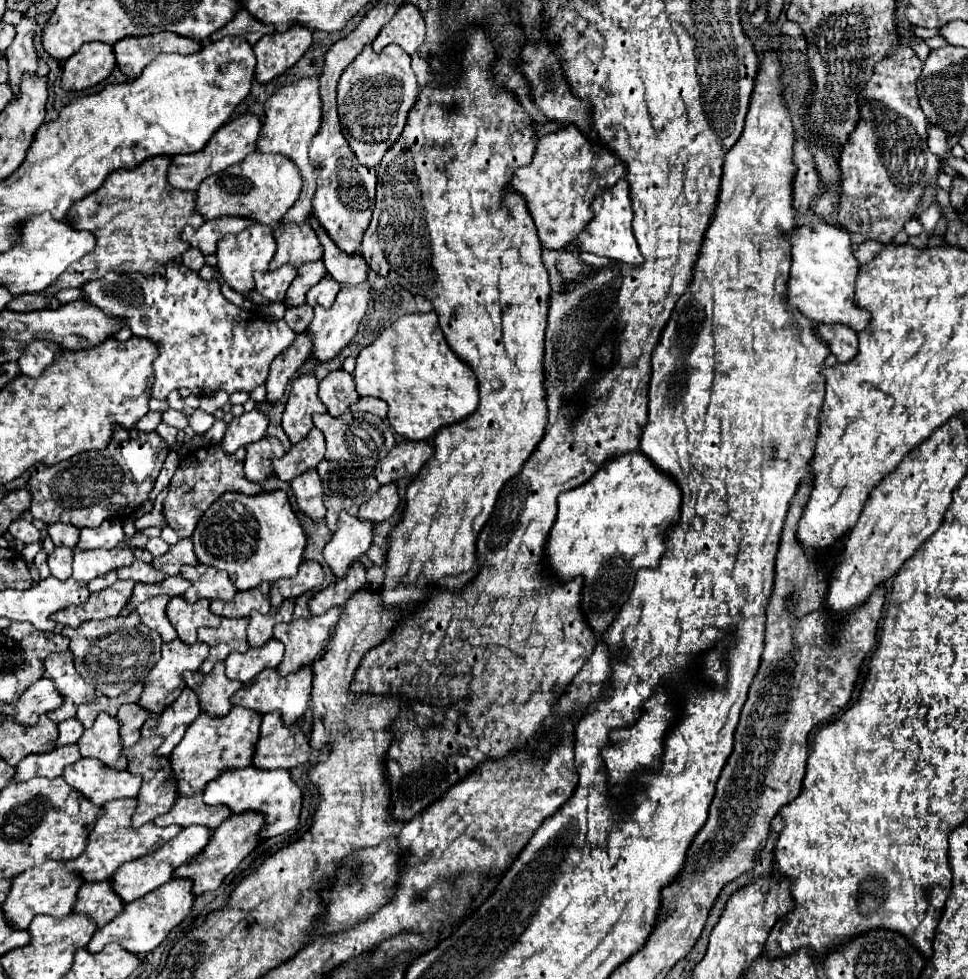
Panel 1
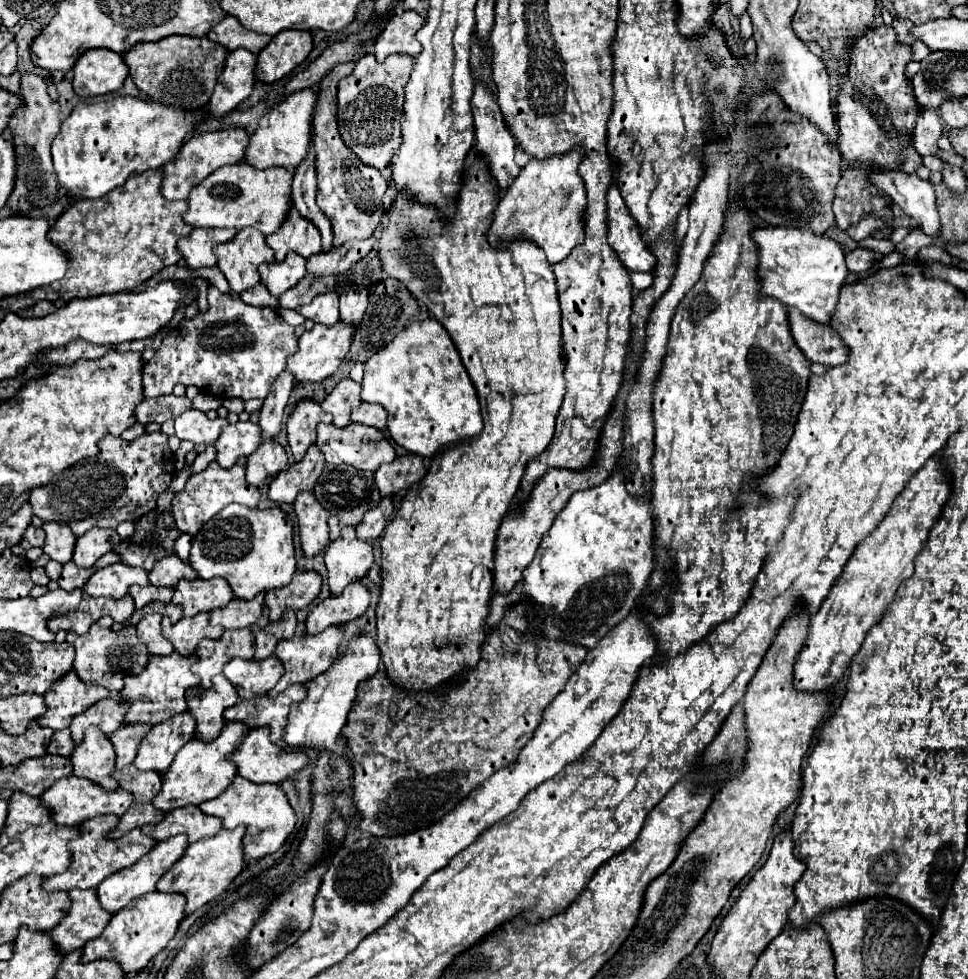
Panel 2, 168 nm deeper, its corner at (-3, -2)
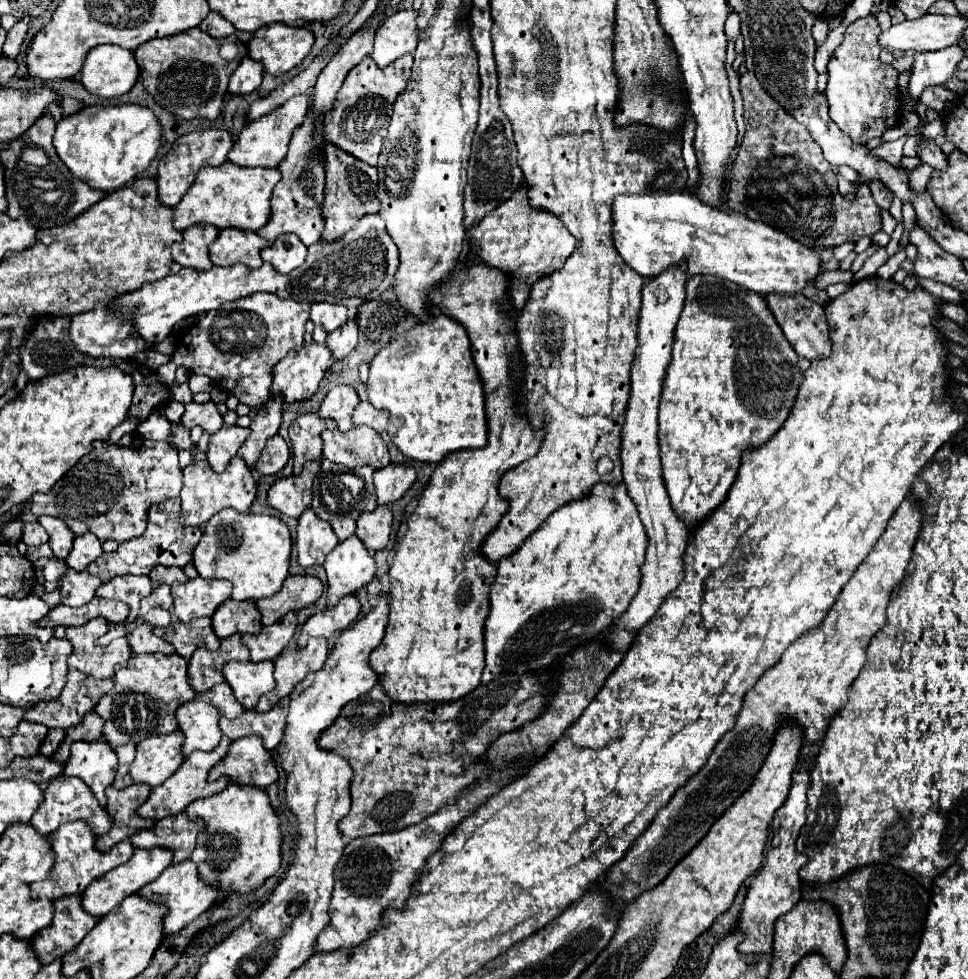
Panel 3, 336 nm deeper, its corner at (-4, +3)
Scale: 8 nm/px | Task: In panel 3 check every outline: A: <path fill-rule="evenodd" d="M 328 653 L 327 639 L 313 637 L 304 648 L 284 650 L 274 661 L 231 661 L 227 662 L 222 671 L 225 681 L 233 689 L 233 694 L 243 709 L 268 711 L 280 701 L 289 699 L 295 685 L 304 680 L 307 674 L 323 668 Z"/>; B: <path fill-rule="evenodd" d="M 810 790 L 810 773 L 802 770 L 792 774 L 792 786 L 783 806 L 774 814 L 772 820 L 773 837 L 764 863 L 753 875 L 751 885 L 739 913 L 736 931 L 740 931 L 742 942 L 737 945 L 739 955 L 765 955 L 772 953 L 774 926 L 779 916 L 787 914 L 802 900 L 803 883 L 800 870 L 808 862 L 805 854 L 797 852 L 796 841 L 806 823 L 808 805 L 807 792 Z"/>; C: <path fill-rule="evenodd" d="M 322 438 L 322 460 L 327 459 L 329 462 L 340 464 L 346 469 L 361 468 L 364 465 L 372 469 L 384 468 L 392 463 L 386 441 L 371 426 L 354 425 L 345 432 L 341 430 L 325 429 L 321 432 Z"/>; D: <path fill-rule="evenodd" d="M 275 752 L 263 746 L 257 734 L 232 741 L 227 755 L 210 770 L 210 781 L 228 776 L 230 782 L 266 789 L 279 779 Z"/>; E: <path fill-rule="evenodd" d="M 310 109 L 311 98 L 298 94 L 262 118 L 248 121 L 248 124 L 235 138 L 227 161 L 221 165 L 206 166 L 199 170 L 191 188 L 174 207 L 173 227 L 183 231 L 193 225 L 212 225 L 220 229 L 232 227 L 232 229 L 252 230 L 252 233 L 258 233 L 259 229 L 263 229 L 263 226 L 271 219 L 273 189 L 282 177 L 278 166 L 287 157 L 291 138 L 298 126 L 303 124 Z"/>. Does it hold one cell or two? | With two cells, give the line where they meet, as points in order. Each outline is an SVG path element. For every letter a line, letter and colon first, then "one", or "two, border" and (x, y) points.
A: two, border (274, 661), (274, 686), (258, 701), (254, 708)
B: one
C: one
D: one
E: two, border (227, 161), (247, 167), (277, 168)

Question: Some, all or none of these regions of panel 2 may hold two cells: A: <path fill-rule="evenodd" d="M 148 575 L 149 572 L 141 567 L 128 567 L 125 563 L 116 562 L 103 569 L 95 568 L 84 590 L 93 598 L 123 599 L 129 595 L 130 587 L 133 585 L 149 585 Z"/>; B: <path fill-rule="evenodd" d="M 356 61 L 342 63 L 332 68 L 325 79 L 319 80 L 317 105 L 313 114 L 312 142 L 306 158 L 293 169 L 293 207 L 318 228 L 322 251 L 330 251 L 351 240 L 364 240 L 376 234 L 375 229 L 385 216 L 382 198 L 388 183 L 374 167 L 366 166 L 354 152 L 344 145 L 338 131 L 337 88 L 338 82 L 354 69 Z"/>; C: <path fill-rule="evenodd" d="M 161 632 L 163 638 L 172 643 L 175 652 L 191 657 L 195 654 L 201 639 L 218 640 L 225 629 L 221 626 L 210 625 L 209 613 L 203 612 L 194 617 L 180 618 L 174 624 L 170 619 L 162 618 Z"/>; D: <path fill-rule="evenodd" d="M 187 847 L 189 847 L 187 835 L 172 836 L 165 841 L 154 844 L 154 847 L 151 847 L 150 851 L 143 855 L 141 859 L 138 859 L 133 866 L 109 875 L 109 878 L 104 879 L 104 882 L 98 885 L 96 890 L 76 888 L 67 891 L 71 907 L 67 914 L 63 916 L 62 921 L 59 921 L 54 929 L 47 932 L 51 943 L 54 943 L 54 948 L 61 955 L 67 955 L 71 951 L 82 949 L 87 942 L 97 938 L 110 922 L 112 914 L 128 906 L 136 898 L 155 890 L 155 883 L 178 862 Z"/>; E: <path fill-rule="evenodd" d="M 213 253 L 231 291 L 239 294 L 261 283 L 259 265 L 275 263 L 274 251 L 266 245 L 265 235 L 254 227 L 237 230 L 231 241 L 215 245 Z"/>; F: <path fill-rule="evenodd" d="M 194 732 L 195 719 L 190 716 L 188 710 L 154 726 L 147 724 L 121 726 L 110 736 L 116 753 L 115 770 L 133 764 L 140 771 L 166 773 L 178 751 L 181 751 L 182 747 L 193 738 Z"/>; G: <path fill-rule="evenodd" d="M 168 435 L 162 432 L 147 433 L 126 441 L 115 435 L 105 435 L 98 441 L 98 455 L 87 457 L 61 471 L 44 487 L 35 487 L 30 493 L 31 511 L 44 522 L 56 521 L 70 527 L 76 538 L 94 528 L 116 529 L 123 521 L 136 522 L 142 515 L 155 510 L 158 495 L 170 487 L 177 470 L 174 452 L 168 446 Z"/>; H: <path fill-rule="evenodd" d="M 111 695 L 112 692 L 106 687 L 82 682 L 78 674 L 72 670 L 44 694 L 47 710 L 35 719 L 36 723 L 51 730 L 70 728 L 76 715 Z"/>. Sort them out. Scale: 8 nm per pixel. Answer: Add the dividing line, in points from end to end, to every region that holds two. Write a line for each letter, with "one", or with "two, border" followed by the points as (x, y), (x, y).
A: one
B: two, border (313, 141), (316, 176), (315, 202), (329, 221), (333, 246)
C: one
D: two, border (96, 890), (97, 901), (111, 914)
E: one
F: two, border (151, 726), (138, 745), (133, 763)
G: one
H: one

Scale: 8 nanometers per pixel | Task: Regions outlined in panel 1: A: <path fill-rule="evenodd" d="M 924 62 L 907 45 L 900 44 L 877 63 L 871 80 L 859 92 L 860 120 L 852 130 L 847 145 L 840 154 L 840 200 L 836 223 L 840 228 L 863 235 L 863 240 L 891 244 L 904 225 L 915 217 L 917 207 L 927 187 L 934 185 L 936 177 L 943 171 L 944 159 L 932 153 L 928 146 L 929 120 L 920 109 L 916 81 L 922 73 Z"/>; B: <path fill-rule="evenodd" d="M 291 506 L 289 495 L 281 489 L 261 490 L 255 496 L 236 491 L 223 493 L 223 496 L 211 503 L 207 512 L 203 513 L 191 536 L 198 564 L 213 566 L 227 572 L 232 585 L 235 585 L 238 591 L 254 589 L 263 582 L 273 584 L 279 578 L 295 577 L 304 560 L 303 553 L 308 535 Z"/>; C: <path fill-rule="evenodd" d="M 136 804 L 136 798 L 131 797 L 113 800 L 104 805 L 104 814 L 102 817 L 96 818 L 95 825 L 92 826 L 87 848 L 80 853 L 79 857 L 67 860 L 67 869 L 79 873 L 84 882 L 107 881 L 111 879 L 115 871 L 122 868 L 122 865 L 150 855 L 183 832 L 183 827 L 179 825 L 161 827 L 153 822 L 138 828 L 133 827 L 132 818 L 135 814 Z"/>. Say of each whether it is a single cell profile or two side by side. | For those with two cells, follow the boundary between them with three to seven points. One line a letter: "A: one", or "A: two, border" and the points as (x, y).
A: one
B: one
C: one

